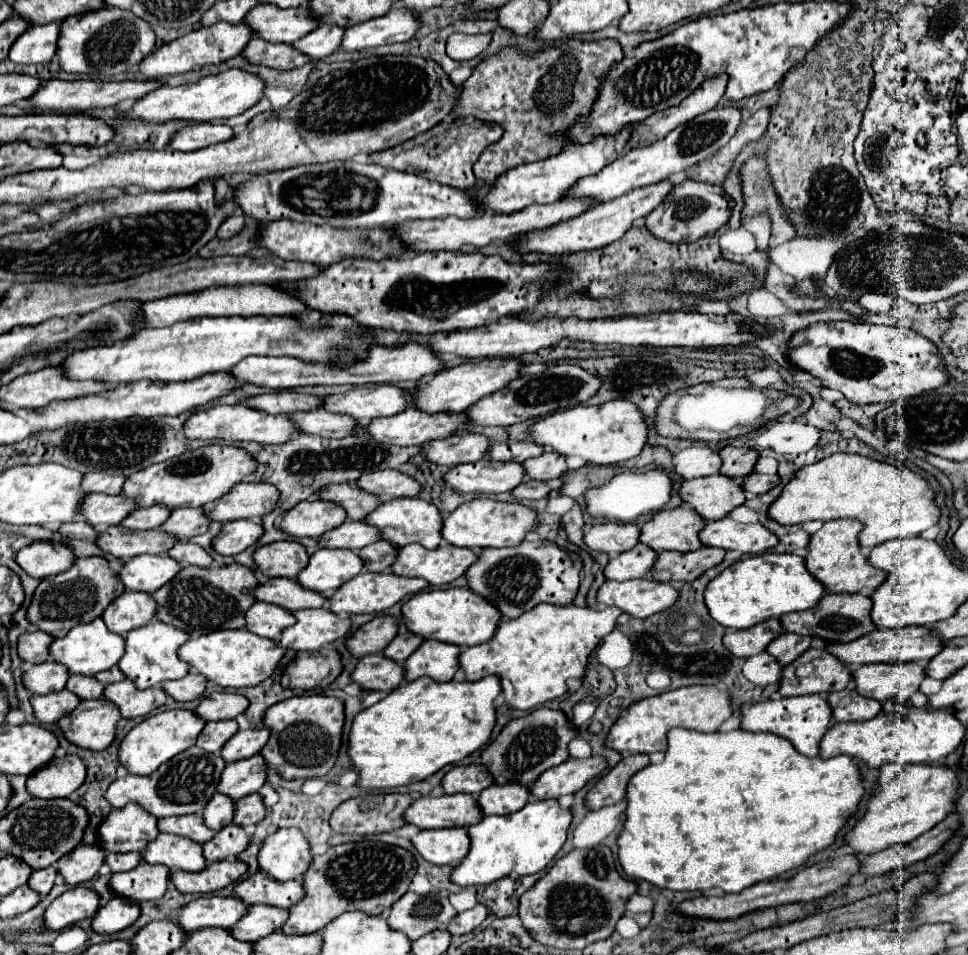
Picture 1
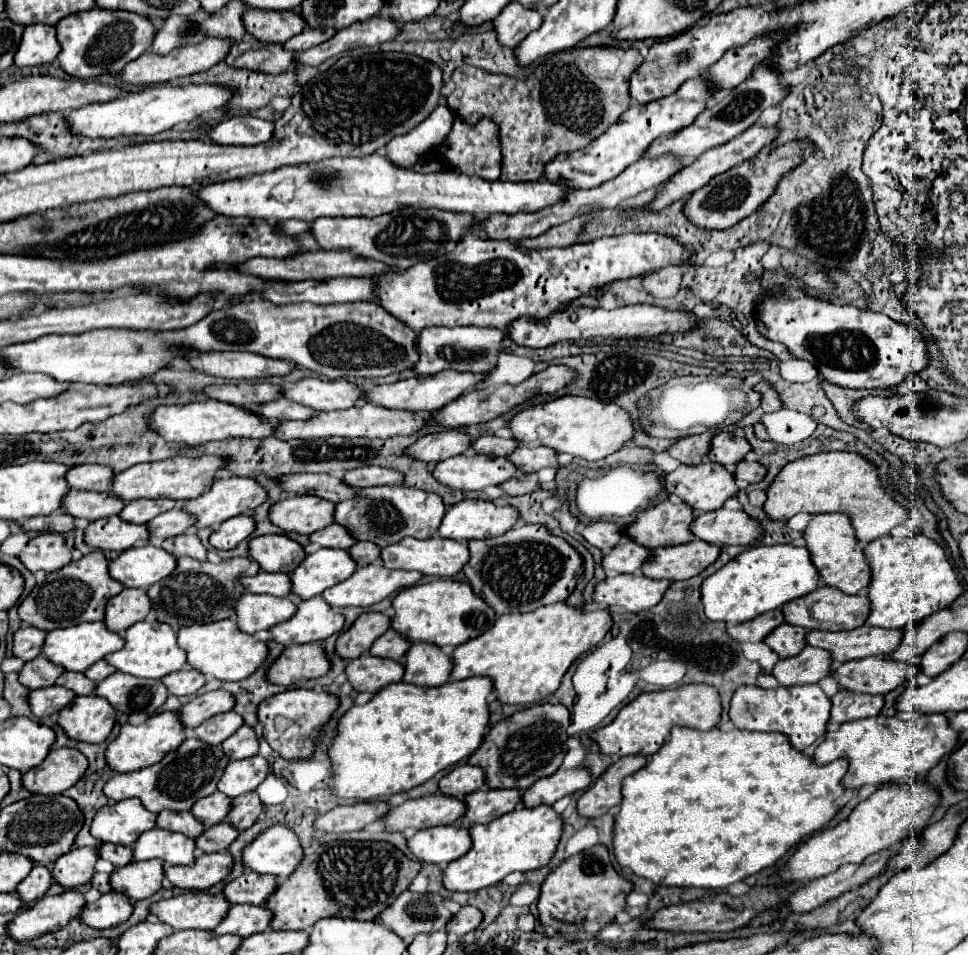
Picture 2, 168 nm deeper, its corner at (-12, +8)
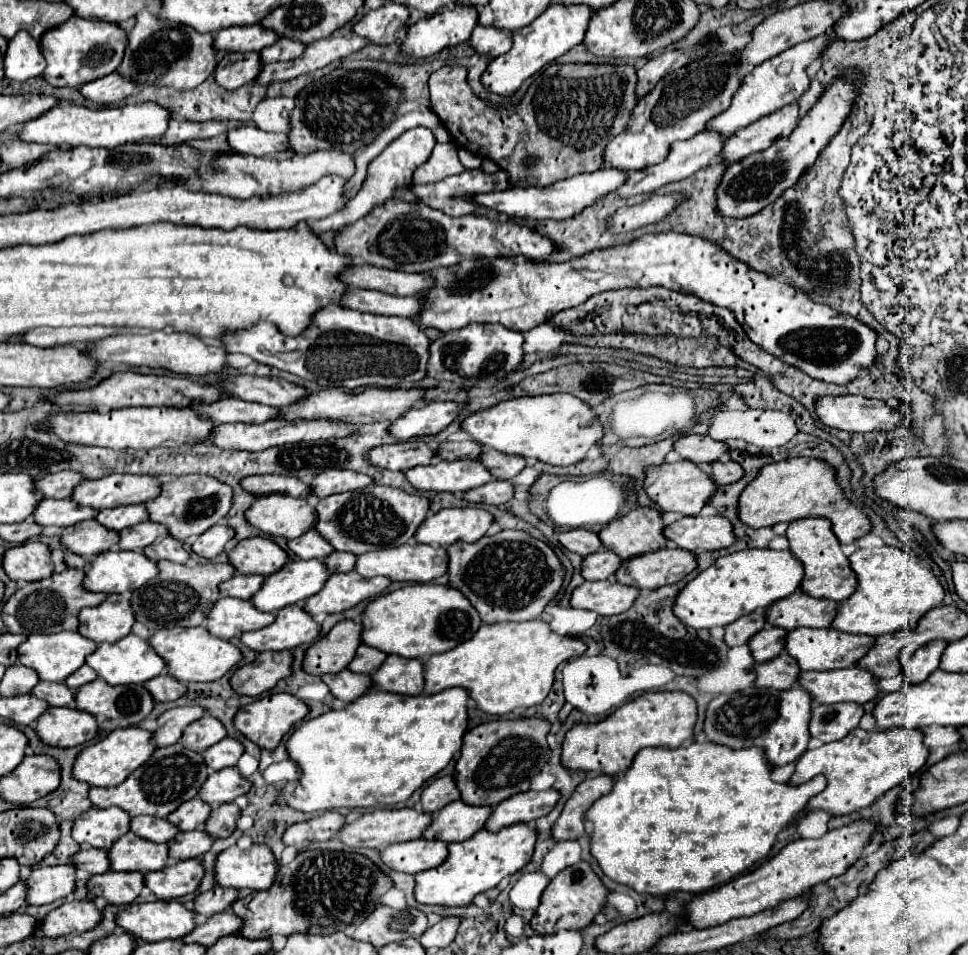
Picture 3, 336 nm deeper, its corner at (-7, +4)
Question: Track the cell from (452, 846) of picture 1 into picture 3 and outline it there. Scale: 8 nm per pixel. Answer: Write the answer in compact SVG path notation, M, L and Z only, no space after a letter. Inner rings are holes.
M414 839L406 843L396 843L380 851L380 859L392 869L400 873L416 875L420 871L438 867L444 863L448 855L446 843L442 841L426 841Z

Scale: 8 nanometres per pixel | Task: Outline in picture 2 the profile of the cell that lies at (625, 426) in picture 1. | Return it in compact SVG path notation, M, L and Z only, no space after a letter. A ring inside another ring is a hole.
M565 395L555 401L529 407L517 413L511 419L509 427L515 433L515 439L519 439L525 445L553 447L559 453L569 453L585 461L605 459L607 455L619 451L635 435L633 419L623 407L619 407L617 403L603 403L599 399L575 395Z

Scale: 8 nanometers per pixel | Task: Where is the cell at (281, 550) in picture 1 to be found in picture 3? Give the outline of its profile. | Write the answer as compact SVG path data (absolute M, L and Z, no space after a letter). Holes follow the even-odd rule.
M250 537L250 539L240 541L232 549L228 553L228 559L238 573L266 577L282 569L288 561L288 555L272 539Z

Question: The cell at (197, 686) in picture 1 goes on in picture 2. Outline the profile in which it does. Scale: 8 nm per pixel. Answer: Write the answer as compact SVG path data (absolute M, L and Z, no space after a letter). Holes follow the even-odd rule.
M181 669L177 673L171 673L171 675L163 677L161 681L167 685L171 695L179 697L179 695L197 693L205 685L205 675L199 675L199 671L195 671L195 669L191 669L191 671Z

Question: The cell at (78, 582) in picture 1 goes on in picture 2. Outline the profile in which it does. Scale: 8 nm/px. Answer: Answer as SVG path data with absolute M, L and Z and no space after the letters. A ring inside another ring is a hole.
M93 551L89 555L83 555L79 561L73 561L67 567L49 573L45 583L35 585L31 595L21 603L19 617L27 625L45 631L53 631L59 627L73 627L83 621L103 621L107 601L119 595L119 591L123 591L123 585L111 579L107 567L109 559L101 551Z

